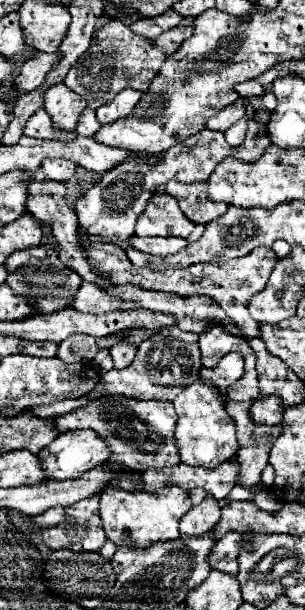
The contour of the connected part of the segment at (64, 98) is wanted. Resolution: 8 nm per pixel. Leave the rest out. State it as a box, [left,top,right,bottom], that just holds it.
[44,83,86,131]

